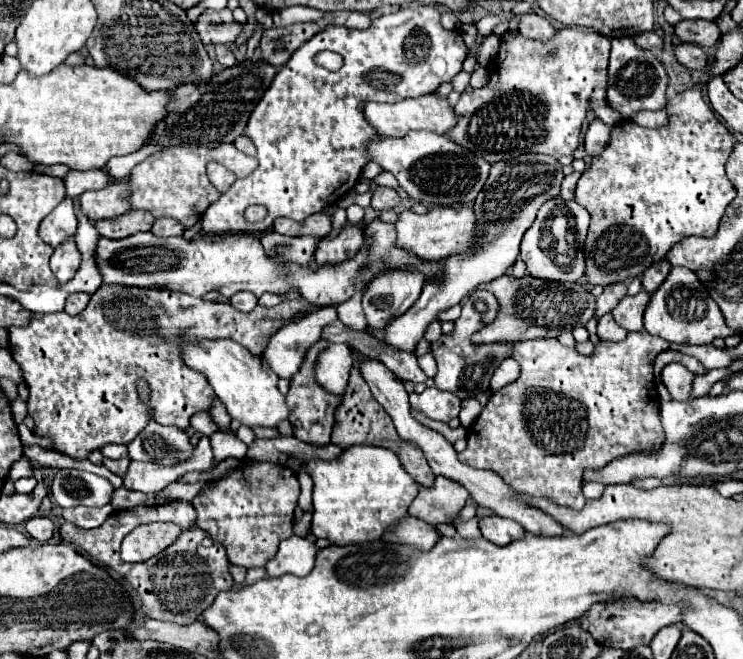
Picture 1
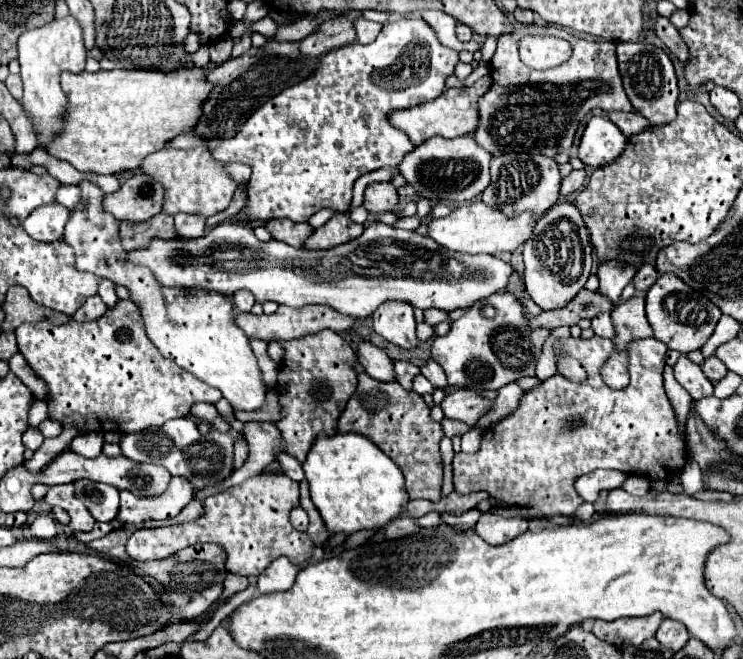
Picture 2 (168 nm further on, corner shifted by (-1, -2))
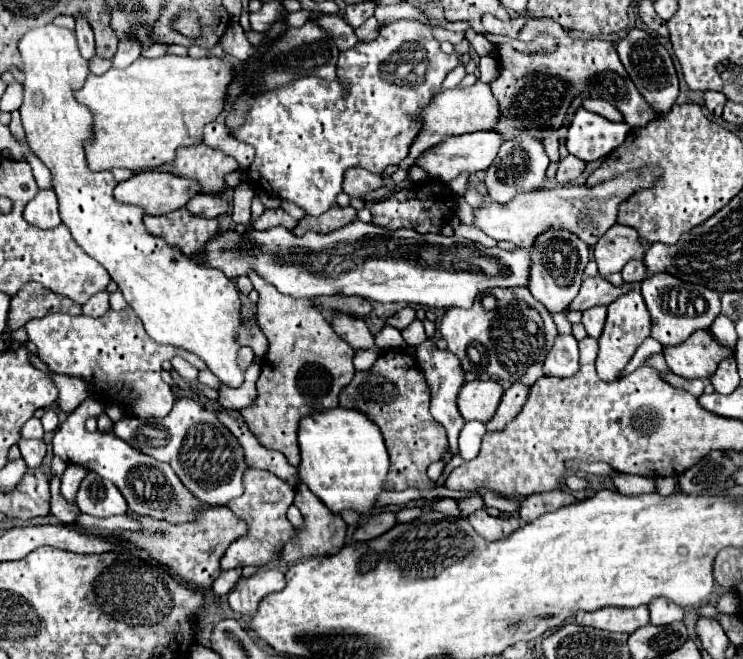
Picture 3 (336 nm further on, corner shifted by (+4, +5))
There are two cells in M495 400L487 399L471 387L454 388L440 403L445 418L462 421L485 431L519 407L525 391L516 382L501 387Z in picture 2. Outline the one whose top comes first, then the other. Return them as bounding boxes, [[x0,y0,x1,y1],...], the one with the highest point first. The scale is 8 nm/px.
[[477,382,525,431],[440,387,495,427]]

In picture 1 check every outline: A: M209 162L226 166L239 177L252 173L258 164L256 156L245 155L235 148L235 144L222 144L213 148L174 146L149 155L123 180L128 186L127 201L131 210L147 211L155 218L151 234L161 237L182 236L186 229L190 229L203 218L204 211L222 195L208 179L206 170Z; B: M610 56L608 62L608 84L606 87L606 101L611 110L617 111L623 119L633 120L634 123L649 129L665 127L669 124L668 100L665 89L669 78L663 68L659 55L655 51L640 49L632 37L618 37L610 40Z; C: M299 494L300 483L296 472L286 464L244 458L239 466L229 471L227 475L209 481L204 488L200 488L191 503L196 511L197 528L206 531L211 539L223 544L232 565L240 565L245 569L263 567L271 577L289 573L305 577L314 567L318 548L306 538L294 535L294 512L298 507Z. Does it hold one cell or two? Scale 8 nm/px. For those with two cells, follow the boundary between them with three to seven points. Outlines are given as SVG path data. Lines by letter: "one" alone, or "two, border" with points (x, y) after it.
A: two, border (156, 220), (161, 216), (170, 216), (186, 228)
B: two, border (666, 105), (657, 110), (638, 110), (630, 118)
C: two, border (293, 534), (285, 538), (278, 545), (275, 554), (264, 565), (265, 567)

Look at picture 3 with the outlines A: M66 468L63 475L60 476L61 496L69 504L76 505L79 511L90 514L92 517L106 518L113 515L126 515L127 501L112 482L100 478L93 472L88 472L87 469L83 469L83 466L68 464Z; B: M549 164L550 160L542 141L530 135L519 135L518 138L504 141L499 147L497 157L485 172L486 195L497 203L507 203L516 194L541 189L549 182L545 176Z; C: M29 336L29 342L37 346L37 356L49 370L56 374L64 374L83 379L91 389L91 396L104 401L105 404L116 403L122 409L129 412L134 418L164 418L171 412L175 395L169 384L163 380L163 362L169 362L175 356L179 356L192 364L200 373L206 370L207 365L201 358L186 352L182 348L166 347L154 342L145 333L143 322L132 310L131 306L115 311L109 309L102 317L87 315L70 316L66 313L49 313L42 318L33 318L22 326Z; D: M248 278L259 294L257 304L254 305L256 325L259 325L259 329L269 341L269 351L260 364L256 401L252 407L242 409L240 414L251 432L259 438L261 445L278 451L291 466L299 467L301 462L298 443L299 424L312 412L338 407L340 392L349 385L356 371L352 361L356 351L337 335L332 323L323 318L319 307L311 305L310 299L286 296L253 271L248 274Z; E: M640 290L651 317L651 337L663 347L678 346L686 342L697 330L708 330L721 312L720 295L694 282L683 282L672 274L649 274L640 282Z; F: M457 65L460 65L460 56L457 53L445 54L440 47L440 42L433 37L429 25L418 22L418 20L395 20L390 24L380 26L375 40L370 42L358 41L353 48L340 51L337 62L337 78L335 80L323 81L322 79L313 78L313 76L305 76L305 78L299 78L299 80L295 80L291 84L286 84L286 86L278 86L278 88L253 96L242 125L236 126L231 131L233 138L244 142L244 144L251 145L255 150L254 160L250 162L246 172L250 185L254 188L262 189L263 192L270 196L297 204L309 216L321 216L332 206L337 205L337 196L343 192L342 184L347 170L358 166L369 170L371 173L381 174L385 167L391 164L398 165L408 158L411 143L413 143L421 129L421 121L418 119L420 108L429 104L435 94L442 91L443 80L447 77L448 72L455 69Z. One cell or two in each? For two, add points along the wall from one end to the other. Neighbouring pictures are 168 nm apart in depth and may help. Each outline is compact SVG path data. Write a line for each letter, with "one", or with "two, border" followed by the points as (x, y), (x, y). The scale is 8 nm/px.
A: two, border (88, 472), (79, 483), (75, 495), (76, 504)
B: one
C: one
D: one
E: one
F: one

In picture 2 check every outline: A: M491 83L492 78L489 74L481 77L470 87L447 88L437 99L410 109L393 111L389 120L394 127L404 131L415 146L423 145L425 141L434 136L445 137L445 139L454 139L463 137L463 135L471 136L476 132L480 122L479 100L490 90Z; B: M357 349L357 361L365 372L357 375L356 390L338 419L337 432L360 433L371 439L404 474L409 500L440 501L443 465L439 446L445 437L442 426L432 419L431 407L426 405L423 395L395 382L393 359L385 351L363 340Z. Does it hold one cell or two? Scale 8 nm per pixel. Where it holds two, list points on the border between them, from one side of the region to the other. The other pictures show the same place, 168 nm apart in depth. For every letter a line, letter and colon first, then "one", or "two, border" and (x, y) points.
A: one
B: two, border (365, 373), (378, 380), (391, 380), (394, 382)

